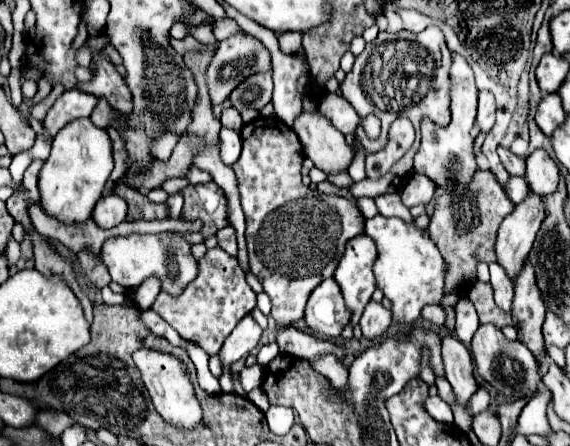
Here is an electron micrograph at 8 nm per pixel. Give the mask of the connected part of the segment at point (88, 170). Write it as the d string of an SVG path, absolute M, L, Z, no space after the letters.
M77 118L69 122L53 138L51 156L45 160L39 172L39 204L43 212L61 224L81 224L89 220L95 202L103 196L111 170L113 156L109 134L103 128L97 128L89 118Z

